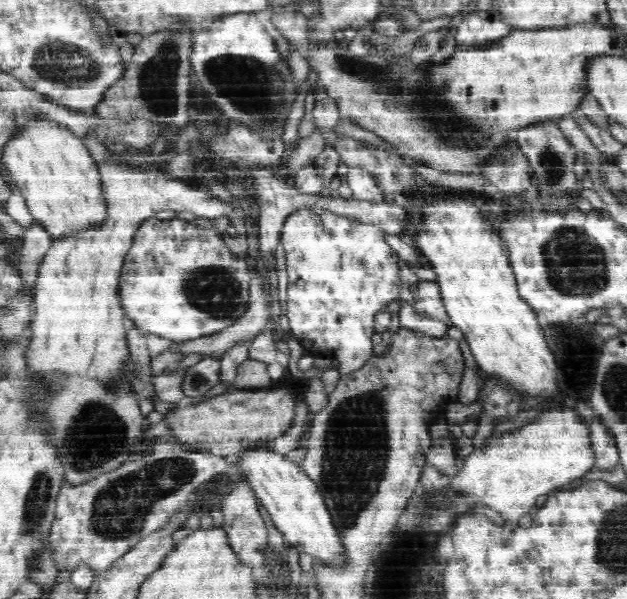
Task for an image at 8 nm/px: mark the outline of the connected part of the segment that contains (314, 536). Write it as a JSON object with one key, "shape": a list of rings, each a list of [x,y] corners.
{"shape":[[[254,448],[241,454],[236,472],[240,468],[250,479],[257,499],[261,499],[274,526],[283,534],[289,546],[296,548],[298,552],[310,554],[316,565],[338,569],[347,567],[349,556],[343,534],[336,528],[325,495],[321,494],[316,482],[297,463],[273,450]]]}

